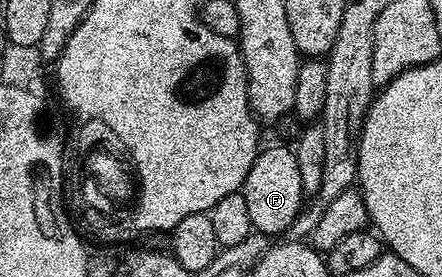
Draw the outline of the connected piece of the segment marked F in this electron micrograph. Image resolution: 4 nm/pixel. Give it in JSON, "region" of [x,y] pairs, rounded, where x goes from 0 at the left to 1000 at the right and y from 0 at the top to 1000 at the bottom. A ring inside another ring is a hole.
{"region":[[[600,527],[579,563],[575,596],[566,596],[566,625],[557,625],[548,700],[557,711],[572,838],[600,856],[633,848],[640,834],[645,845],[658,823],[661,801],[679,780],[692,733],[683,625],[674,625],[667,542],[658,527]]]}

